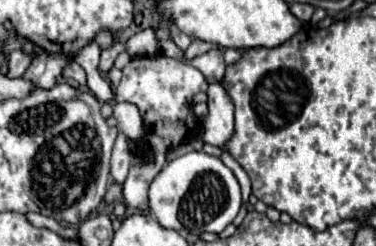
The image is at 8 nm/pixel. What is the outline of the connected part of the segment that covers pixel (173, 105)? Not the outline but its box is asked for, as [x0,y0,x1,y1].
[116,55,208,211]

